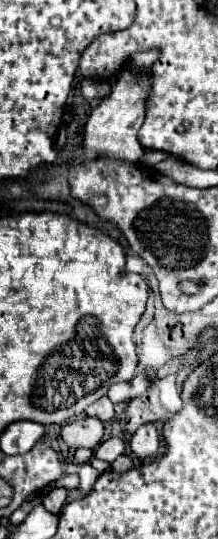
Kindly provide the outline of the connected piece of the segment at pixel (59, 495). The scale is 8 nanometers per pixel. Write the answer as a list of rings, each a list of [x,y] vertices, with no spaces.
[[[54,488],[43,499],[43,506],[52,514],[58,515],[67,498],[65,488]]]

